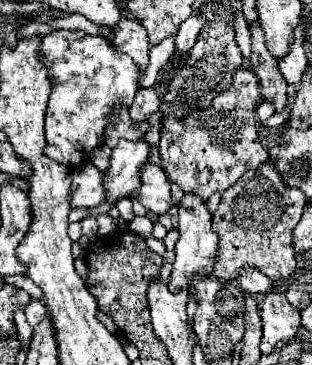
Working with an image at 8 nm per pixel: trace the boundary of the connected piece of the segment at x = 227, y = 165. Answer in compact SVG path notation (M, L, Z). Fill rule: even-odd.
M241 69L233 75L233 83L215 95L213 107L205 109L215 113L205 117L205 111L193 111L177 119L173 113L161 119L159 151L165 171L171 181L181 185L185 193L195 193L207 201L215 191L229 189L245 171L257 169L269 159L267 149L257 139L257 105L261 101L261 85L257 75Z

